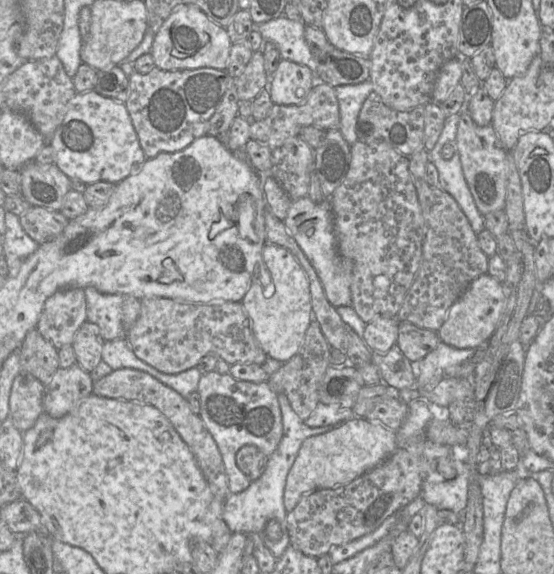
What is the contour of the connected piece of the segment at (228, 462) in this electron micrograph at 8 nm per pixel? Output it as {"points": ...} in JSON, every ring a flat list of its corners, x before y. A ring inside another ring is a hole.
{"points":[[211,371,200,378,197,392,200,395,199,416,215,440,221,453,228,477,230,494,246,490,251,480,238,468,236,453,243,446,256,446,270,456,282,438,282,415,277,394,267,382,250,382,235,379,230,373]]}

